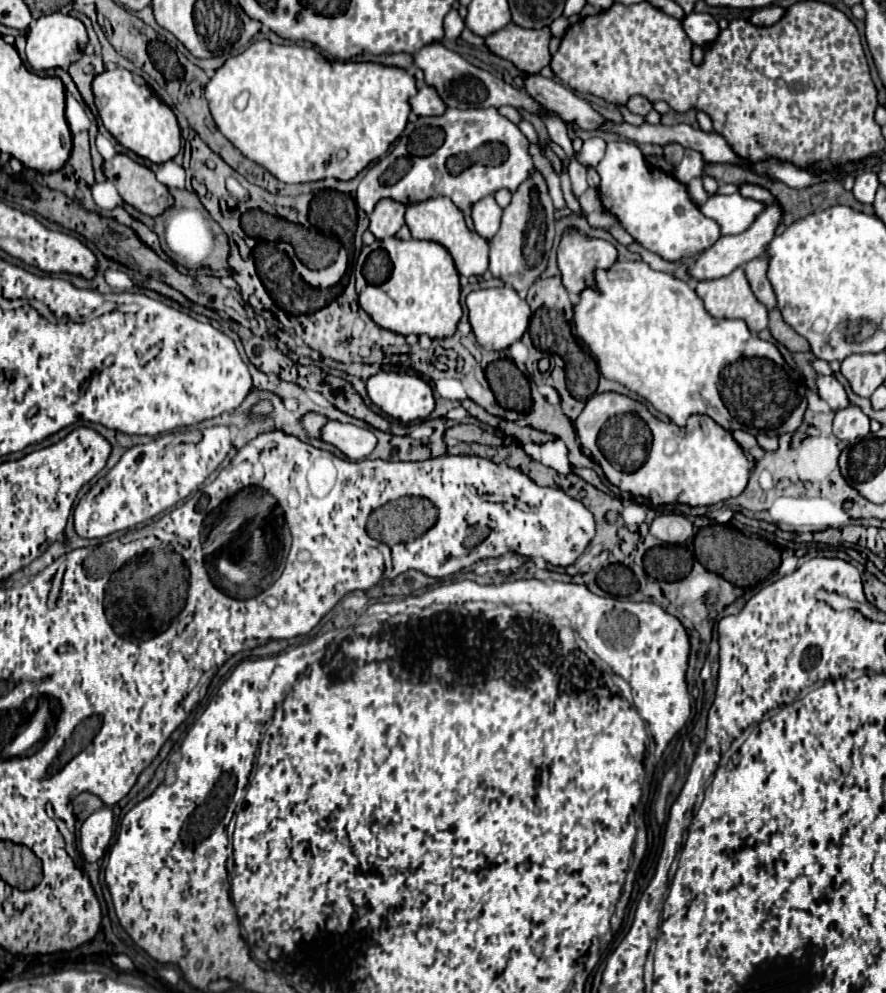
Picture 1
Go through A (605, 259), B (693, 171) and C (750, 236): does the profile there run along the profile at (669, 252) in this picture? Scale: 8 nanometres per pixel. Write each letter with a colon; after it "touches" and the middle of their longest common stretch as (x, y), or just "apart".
A: apart
B: touches (679, 181)
C: touches (712, 244)

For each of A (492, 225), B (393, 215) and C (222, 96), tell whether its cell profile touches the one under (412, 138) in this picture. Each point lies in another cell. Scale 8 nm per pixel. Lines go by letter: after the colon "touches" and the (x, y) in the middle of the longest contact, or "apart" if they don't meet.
A: touches (479, 201)
B: touches (390, 199)
C: touches (392, 146)

